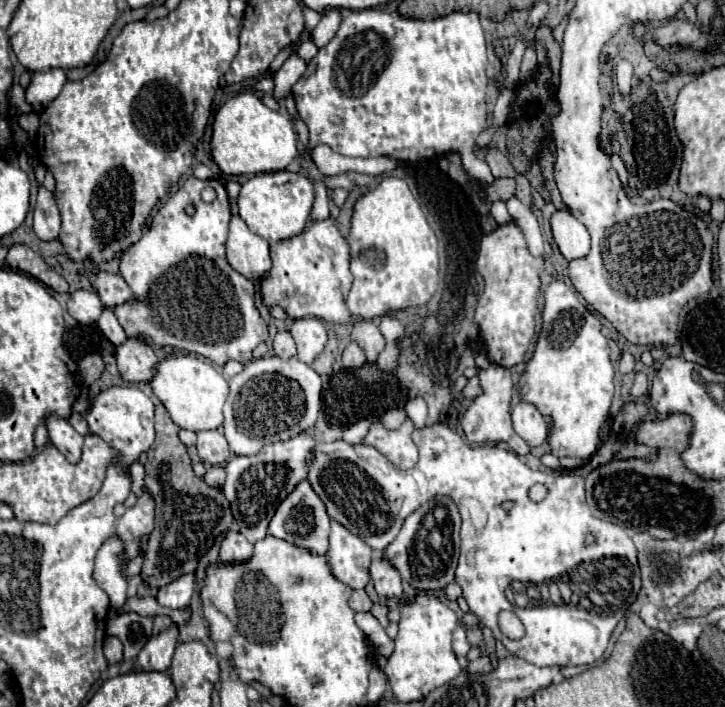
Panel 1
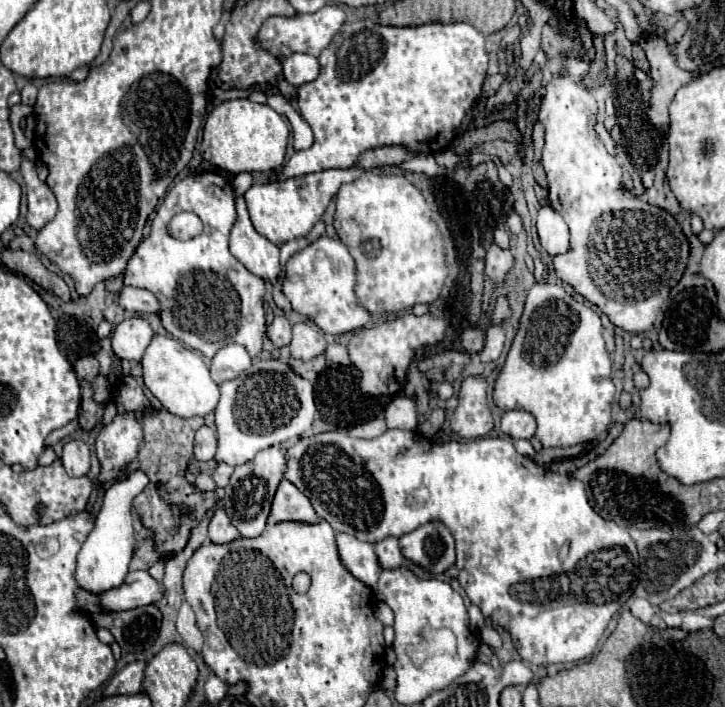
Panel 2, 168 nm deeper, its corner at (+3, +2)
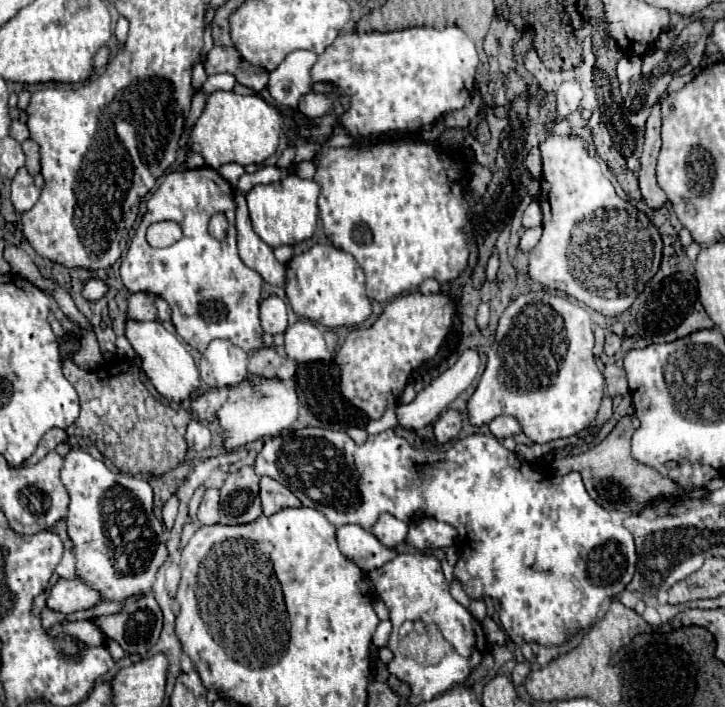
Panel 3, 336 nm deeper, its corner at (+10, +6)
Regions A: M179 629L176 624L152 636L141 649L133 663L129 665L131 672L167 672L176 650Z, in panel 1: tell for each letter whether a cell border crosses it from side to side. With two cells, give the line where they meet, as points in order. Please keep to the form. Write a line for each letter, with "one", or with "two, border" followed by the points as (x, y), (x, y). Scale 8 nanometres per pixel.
A: one

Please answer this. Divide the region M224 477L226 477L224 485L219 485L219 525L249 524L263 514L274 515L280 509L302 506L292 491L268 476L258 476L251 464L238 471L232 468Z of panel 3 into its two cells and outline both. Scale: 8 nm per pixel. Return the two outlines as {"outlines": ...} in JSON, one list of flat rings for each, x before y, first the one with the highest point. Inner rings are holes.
{"outlines":[[[251,464,248,467,242,467,238,471,234,468,230,469,224,477,224,485,219,485,219,525,243,525,252,523,258,517,263,515,263,510,260,501,259,481,261,476,254,472]],[[261,476,259,487,259,496,264,515,274,515,280,509,302,506,302,503,292,491,289,491,284,485,268,476]]]}

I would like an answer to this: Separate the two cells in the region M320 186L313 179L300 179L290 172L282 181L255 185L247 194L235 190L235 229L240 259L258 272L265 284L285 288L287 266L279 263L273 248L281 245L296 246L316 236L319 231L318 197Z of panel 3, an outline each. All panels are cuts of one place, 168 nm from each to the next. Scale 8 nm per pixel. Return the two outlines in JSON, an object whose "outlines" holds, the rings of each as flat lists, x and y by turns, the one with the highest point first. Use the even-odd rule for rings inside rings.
{"outlines":[[[290,172,282,181,266,185,255,185,245,199,254,232,272,248,281,245,296,246,316,236,319,231,318,197,320,186,313,179,300,179]],[[235,190,235,204,235,229,240,259,250,269,258,272,265,284,285,288,287,266,276,260,273,248,254,232,245,194,241,191]]]}

